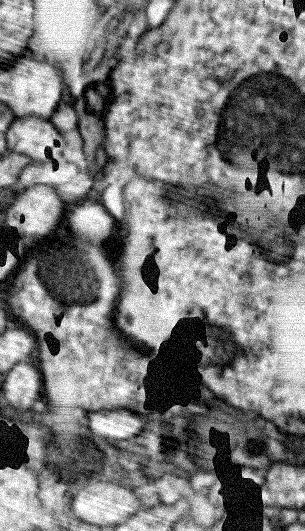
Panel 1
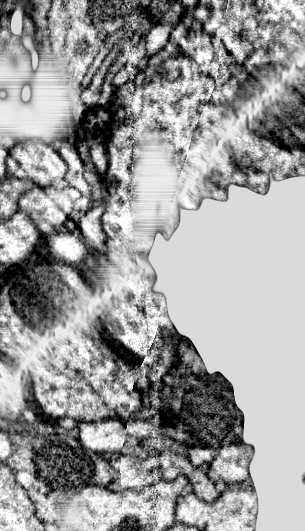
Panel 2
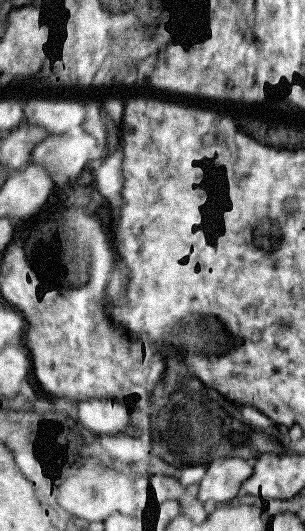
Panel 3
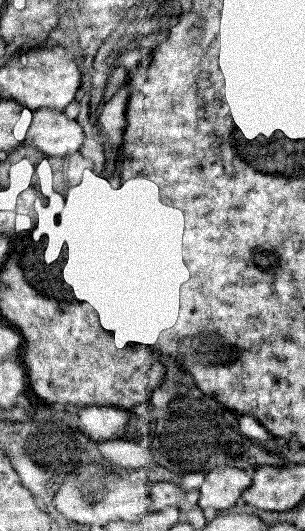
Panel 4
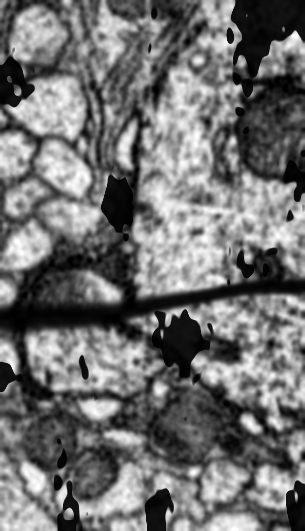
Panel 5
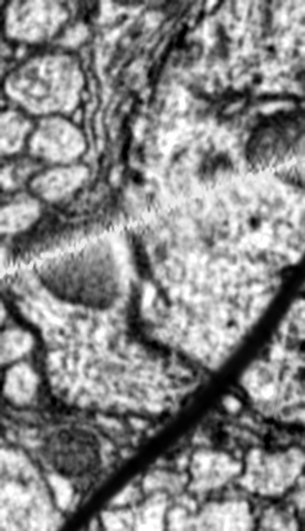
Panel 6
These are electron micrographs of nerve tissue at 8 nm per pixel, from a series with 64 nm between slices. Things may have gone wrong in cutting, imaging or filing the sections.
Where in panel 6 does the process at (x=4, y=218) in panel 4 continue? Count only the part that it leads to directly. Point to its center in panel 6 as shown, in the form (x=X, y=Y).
(x=24, y=211)

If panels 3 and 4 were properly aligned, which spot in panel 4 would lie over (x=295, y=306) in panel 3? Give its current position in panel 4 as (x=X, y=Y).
(x=294, y=318)

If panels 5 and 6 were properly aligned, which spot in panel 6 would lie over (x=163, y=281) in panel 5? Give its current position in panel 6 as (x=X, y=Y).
(x=175, y=249)

